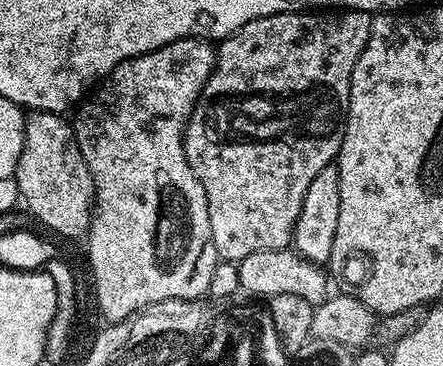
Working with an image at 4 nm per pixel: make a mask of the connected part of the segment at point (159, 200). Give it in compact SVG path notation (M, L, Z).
M180 39L179 41L171 41L151 53L143 53L134 59L122 61L113 72L101 80L96 90L76 108L75 114L77 116L71 119L73 133L77 139L78 147L82 151L83 161L87 163L87 169L90 170L94 181L95 202L87 232L89 267L93 270L93 287L97 290L97 303L109 321L128 319L144 307L149 307L153 303L162 303L168 299L201 299L209 290L211 273L215 273L215 265L219 261L219 256L211 237L211 221L209 220L207 197L203 193L203 185L199 185L199 177L195 177L195 173L189 167L189 162L185 156L185 124L188 123L189 115L201 95L203 85L208 81L216 64L217 52L210 40Z

